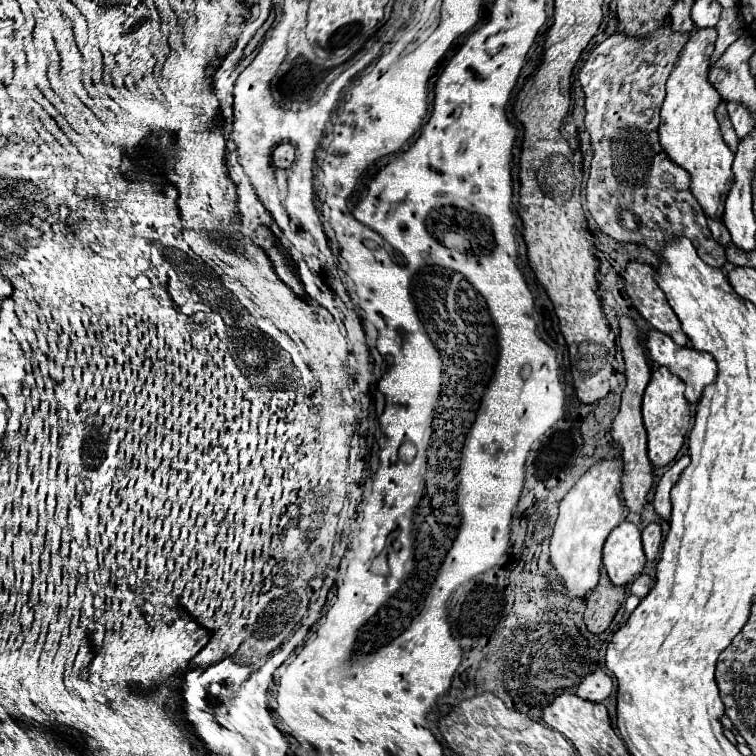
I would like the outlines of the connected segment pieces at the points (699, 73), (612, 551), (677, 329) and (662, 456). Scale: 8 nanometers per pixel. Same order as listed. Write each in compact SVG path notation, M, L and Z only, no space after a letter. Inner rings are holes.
M699 28L691 32L677 64L667 80L667 96L661 108L661 126L659 140L669 158L683 166L691 174L691 192L699 200L701 208L711 218L723 216L723 202L733 184L733 152L723 142L721 130L717 128L715 108L723 100L717 96L713 84L709 84L709 58L715 48L717 30L715 28Z
M619 524L603 546L603 566L615 586L627 586L645 568L645 554L641 546L641 530L631 524Z
M629 262L623 274L625 290L639 310L639 314L657 330L669 334L677 344L687 344L687 336L679 324L679 318L667 304L667 298L655 282L655 268L645 262Z
M661 366L653 370L643 396L643 422L647 428L649 460L655 466L667 466L683 446L685 434L689 430L689 420L691 420L691 410L683 392L685 392L685 384L681 384L679 376L673 376L667 368Z

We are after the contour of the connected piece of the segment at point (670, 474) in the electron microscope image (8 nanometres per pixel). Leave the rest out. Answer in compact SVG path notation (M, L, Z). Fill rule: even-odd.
M681 456L679 460L675 460L675 464L661 476L657 488L655 488L655 498L653 498L653 506L655 506L655 512L669 520L669 514L671 514L671 498L669 498L669 492L673 488L673 484L677 482L679 474L683 472L683 468L689 464L689 456Z

